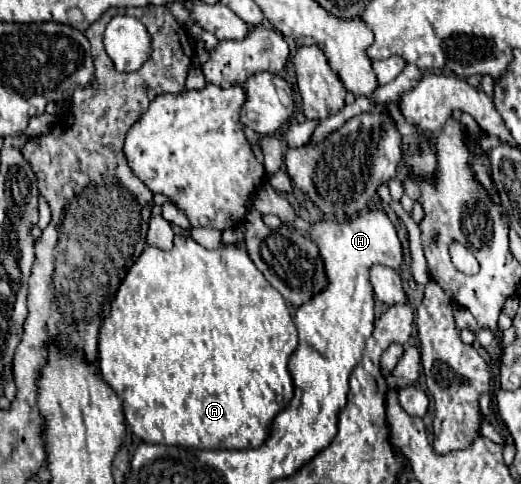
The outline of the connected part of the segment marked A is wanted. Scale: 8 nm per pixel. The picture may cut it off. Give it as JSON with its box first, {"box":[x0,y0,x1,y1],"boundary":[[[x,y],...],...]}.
{"box":[99,236,297,450],"boundary":[[[175,236],[173,250],[159,250],[147,246],[137,262],[131,266],[127,276],[123,278],[113,302],[111,314],[105,318],[101,326],[99,338],[99,372],[103,380],[117,392],[123,402],[125,420],[135,436],[149,444],[165,444],[165,446],[187,446],[187,448],[205,448],[205,450],[245,450],[259,448],[267,436],[275,414],[287,406],[293,398],[293,382],[287,368],[291,352],[297,348],[297,330],[293,318],[287,310],[285,300],[255,268],[253,260],[239,246],[219,246],[217,250],[207,250],[199,246],[191,236]]]}

